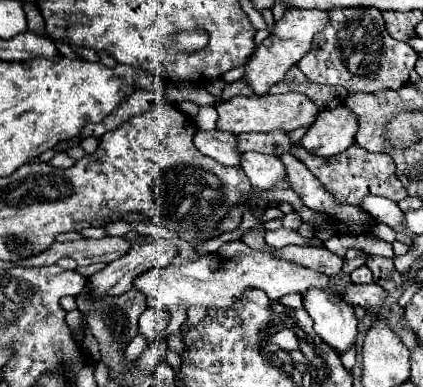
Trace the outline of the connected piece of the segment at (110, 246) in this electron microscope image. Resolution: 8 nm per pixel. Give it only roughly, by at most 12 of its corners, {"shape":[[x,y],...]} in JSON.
{"shape":[[124,238],[54,242],[16,268],[52,266],[70,256],[80,266],[114,262],[128,252]]}

